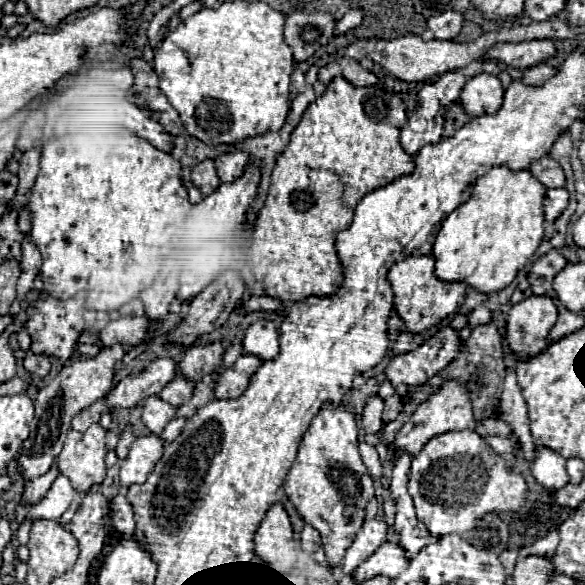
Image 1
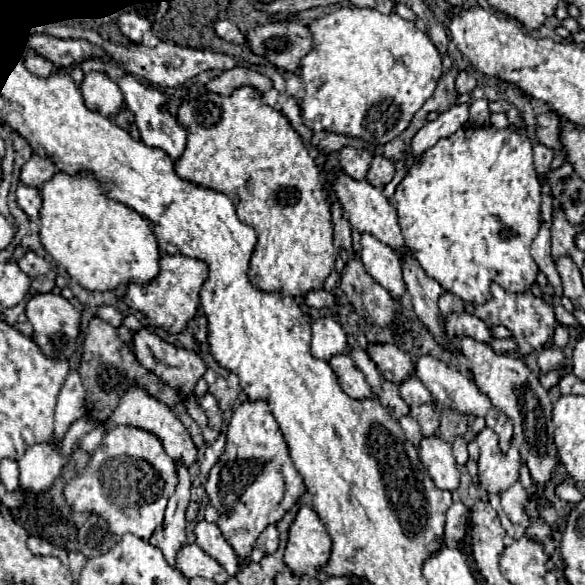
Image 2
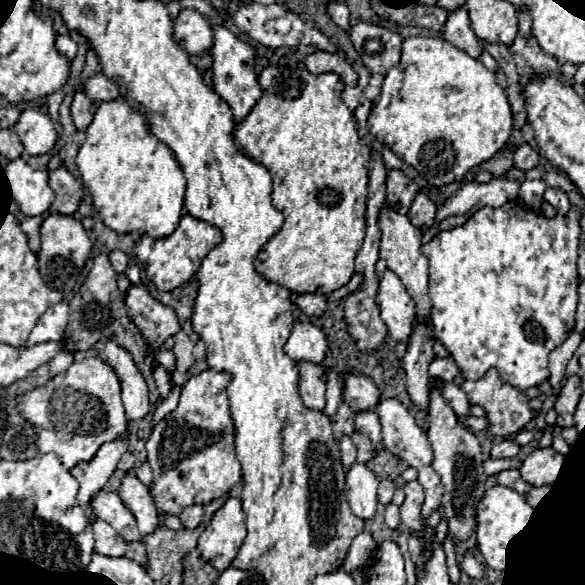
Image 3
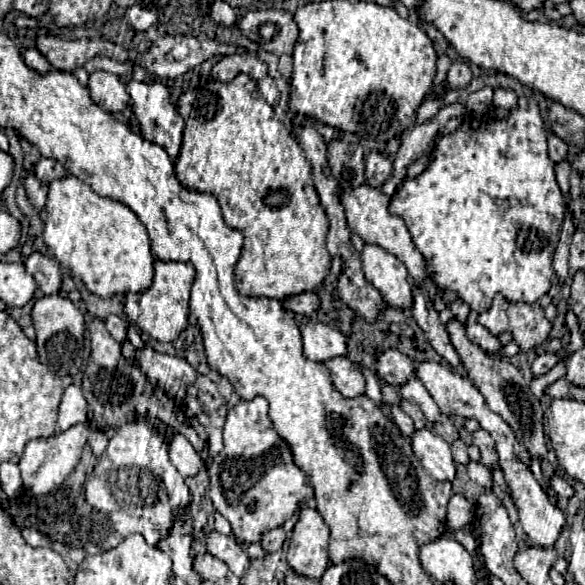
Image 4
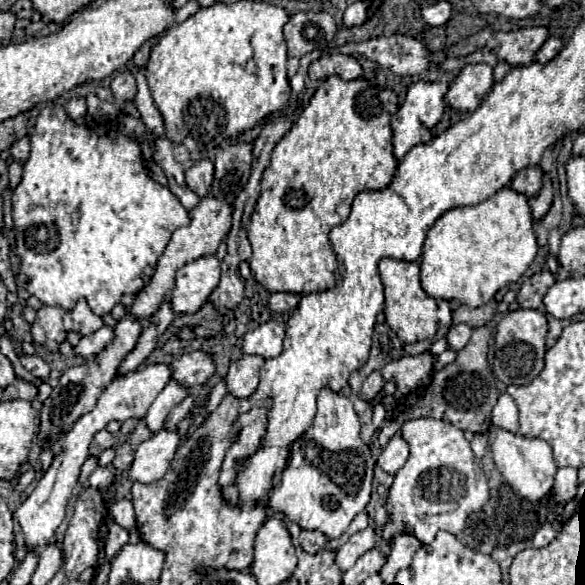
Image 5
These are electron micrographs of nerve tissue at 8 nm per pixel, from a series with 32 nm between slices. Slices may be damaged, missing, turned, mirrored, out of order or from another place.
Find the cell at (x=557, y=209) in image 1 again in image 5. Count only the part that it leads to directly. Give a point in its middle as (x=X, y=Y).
(x=542, y=201)

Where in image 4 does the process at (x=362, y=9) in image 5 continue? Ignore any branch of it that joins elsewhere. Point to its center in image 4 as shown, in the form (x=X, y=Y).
(x=222, y=12)

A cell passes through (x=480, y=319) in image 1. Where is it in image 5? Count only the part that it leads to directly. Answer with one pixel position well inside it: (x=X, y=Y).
(x=459, y=335)

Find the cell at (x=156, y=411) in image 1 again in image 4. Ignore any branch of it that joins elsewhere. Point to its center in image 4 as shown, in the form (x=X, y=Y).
(x=414, y=411)

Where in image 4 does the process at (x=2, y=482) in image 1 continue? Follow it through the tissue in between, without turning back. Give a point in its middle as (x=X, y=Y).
(x=562, y=487)

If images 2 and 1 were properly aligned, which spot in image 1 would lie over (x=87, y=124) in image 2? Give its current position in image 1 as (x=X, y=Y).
(x=495, y=126)

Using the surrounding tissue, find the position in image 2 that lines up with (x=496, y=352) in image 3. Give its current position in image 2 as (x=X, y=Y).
(x=486, y=267)

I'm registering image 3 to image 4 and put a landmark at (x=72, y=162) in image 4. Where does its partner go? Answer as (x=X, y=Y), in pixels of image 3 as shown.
(x=131, y=91)

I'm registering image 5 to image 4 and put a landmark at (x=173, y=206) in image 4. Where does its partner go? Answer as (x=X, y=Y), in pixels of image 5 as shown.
(x=400, y=205)

